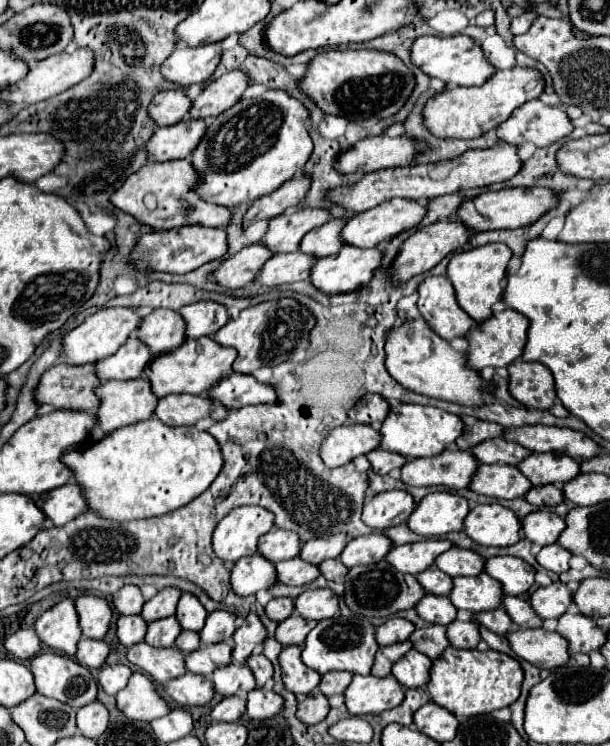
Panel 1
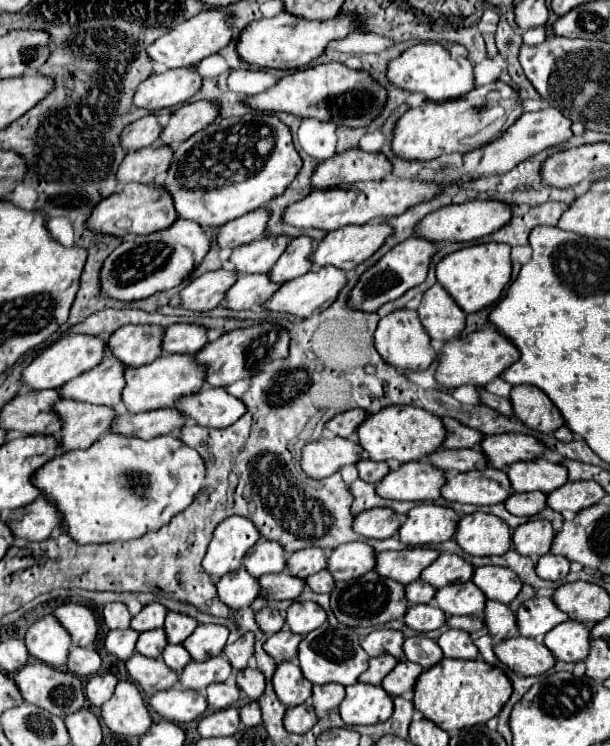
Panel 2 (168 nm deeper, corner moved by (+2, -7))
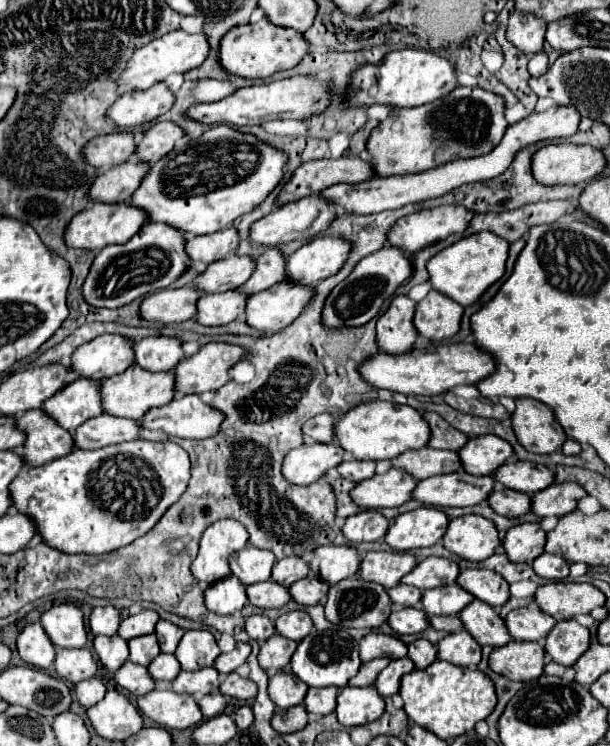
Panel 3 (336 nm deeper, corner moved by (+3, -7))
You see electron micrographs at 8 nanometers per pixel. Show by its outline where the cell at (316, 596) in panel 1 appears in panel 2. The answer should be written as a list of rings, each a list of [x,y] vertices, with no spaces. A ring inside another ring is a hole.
[[[293,602],[287,608],[287,626],[295,634],[309,634],[311,630],[319,628],[327,622],[325,610],[317,602]]]

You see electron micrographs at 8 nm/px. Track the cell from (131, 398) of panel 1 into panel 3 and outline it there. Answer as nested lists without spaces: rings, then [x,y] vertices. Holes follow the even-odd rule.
[[[30,410],[18,416],[16,428],[26,434],[22,460],[26,466],[42,466],[50,460],[66,456],[74,448],[70,432],[60,428],[42,410]]]

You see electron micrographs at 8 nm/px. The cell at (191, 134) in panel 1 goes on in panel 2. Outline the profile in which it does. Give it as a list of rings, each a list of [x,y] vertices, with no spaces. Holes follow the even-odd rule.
[[[159,142],[141,148],[139,152],[129,152],[117,170],[117,180],[121,184],[127,182],[151,184],[167,172],[167,168],[171,166],[171,156],[173,148]]]

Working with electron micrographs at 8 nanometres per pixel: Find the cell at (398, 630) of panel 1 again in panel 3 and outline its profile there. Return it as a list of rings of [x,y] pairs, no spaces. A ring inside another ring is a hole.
[[[378,632],[364,636],[358,642],[358,648],[360,648],[360,660],[362,662],[374,660],[380,656],[388,656],[388,658],[404,658],[406,656],[406,646],[398,638],[378,634]]]

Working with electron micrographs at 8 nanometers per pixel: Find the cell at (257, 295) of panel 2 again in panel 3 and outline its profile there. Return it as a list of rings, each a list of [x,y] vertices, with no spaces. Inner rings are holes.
[[[236,290],[220,292],[220,294],[202,294],[196,304],[196,322],[202,326],[222,326],[244,314],[246,294],[238,294]]]

